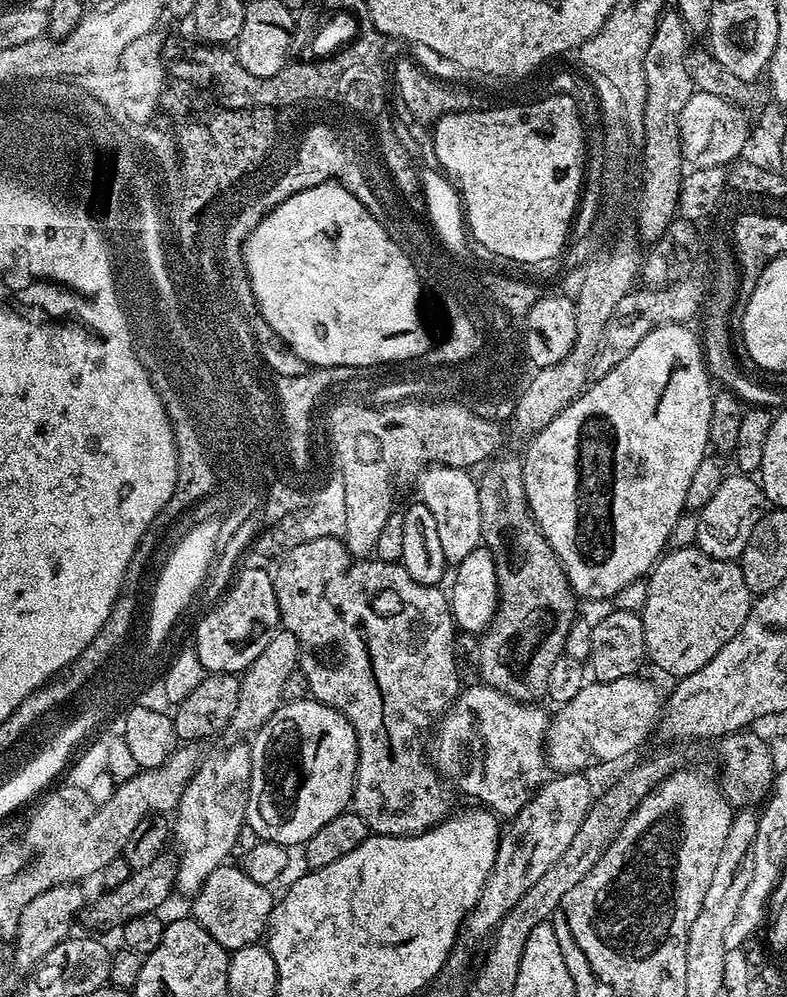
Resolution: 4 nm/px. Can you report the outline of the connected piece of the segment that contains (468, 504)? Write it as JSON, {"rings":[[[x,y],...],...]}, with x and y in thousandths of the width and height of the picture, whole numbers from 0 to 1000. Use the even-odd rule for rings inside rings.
{"rings":[[[551,465],[540,470],[531,479],[535,505],[539,505],[551,518],[565,565],[574,568],[584,566],[588,560],[614,545],[606,480],[598,477],[593,470],[572,468],[569,465]]]}

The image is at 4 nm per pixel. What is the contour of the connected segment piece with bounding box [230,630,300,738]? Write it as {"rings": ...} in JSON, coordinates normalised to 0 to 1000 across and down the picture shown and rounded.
{"rings":[[[353,632],[338,652],[323,660],[323,664],[311,670],[305,678],[305,703],[302,712],[297,712],[297,720],[292,727],[294,733],[301,734],[301,739],[310,740],[310,737],[329,734],[330,729],[341,723],[356,710],[361,697],[358,688],[363,688],[363,680],[368,680],[371,674],[377,673],[381,665],[381,648],[376,643],[376,637],[365,632]]]}

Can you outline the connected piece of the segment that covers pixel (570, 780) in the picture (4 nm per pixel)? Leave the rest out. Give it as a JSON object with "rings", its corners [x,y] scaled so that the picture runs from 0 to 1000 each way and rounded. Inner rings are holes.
{"rings":[[[741,773],[703,777],[703,782],[687,785],[671,806],[663,808],[658,817],[649,819],[647,826],[651,827],[639,831],[633,857],[612,889],[612,897],[607,897],[607,905],[584,927],[584,936],[564,966],[565,980],[584,979],[598,969],[605,950],[629,936],[638,921],[658,909],[658,901],[663,901],[663,897],[668,897],[668,893],[673,893],[673,889],[679,889],[679,885],[684,885],[684,881],[719,857],[719,849],[724,849],[729,837],[734,837],[734,828],[740,828],[740,820],[745,820],[752,810],[755,793],[743,778]]]}

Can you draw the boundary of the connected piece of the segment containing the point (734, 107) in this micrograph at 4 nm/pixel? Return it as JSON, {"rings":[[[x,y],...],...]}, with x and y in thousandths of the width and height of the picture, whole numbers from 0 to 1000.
{"rings":[[[881,91],[877,102],[864,115],[864,141],[869,159],[879,169],[920,169],[936,159],[953,131],[947,109],[926,100],[907,98],[907,94]]]}

